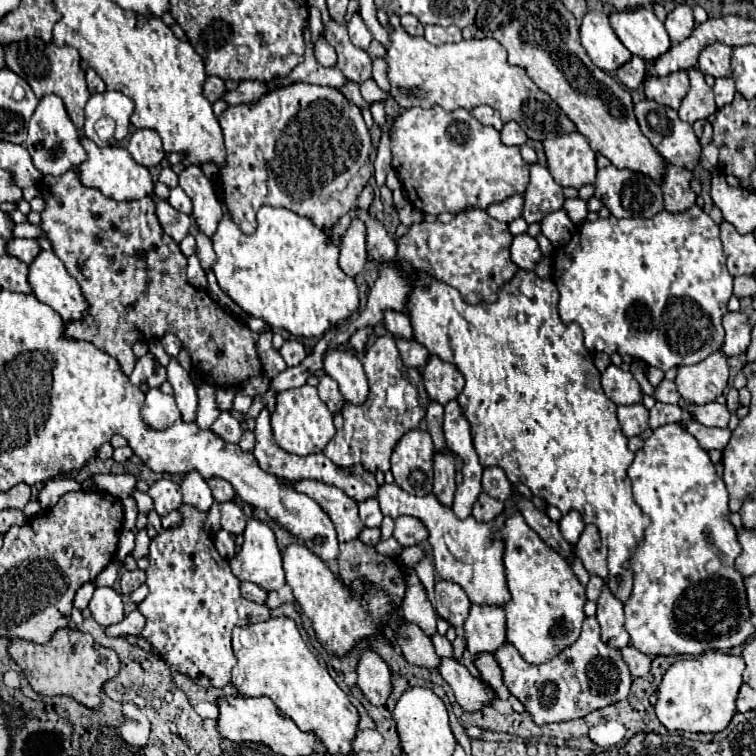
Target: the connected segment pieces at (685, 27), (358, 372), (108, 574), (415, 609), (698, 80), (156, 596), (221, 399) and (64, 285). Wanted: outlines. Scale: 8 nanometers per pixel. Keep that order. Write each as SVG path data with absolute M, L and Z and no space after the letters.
M688 4L676 6L674 10L668 12L668 16L664 20L664 26L666 26L666 32L668 32L672 42L682 42L694 30L692 8Z
M328 350L324 356L324 370L332 376L346 402L364 404L368 398L368 378L362 370L360 360L350 350Z
M110 562L94 580L92 580L92 584L94 586L112 586L114 584L114 580L116 580L116 576L118 576L118 568L120 568L120 562Z
M404 566L406 574L406 596L402 600L402 614L408 622L418 624L428 636L436 634L436 612L428 600L426 588L422 586L416 572Z
M688 68L688 76L690 76L690 90L684 96L682 106L678 108L678 116L684 122L694 124L700 118L712 116L716 112L716 104L712 88L704 82L704 74L698 68Z
M182 504L180 514L184 518L182 524L164 530L150 544L150 554L148 554L150 566L146 570L146 586L150 588L150 592L138 604L138 610L146 618L142 636L152 644L158 656L162 656L172 670L186 674L198 686L224 688L230 682L230 670L236 664L236 656L232 654L232 646L230 646L232 628L264 622L270 618L270 610L262 604L246 600L240 594L240 580L230 572L228 560L218 554L212 536L204 530L206 512L198 512L196 508Z
M218 388L216 390L216 402L222 410L230 410L232 408L232 398L234 398L236 390L228 390L228 388Z
M40 250L28 266L28 284L32 294L40 302L52 306L64 322L84 318L88 304L80 294L80 286L76 286L76 280L64 270L60 258L50 250Z

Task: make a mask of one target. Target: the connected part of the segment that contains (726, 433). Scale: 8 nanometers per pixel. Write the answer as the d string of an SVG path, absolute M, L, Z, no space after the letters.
M682 420L678 422L686 432L690 432L704 450L724 450L724 446L728 444L730 438L730 430L728 428L708 428L708 426L700 426L700 422L696 420Z

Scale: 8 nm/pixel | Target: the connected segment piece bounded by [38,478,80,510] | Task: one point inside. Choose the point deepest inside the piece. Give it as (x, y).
(53, 489)

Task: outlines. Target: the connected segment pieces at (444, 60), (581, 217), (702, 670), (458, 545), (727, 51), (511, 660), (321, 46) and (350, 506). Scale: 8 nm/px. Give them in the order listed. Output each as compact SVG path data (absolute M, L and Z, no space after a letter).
M402 26L390 34L390 48L384 58L388 60L388 78L392 84L390 94L402 108L430 108L440 104L446 112L452 112L456 108L472 110L478 104L486 104L502 114L502 122L518 122L528 138L540 142L576 130L574 122L564 112L560 122L560 108L548 94L544 114L544 92L532 82L524 68L508 64L506 50L498 40L470 38L456 44L432 46L424 36L412 38Z
M580 198L566 199L563 204L564 211L568 217L576 224L582 224L586 220L588 209L586 201Z
M710 650L696 658L686 658L674 662L658 690L658 702L654 706L658 720L668 730L678 732L720 732L728 726L732 716L736 714L736 696L742 686L742 656L732 656L720 650Z
M382 484L378 486L378 492L374 496L380 504L380 510L384 516L398 518L400 514L420 518L428 530L428 542L432 546L434 566L436 572L450 582L456 582L464 588L470 602L480 606L504 606L510 602L508 586L506 586L506 574L504 574L504 542L494 540L494 532L504 526L504 520L518 510L518 506L506 508L498 518L490 522L476 522L474 518L460 520L452 514L452 510L436 500L434 494L428 496L412 496L396 484Z
M714 42L706 48L702 48L702 52L698 56L698 66L704 74L710 74L714 78L722 78L722 76L732 74L730 58L732 58L732 48L722 42Z
M586 618L582 624L580 638L564 648L554 660L544 664L528 664L512 644L504 644L494 652L504 670L504 682L532 716L536 724L548 722L568 722L584 718L592 710L616 704L628 698L632 678L628 674L626 662L620 658L618 650L612 650L600 638L600 624L596 618Z
M318 40L314 44L314 56L316 56L318 64L322 64L322 66L334 66L336 64L336 52L326 40Z
M296 480L292 486L296 492L308 494L312 500L320 504L320 508L330 516L340 542L358 538L364 524L358 516L356 500L348 498L340 488L318 480Z

